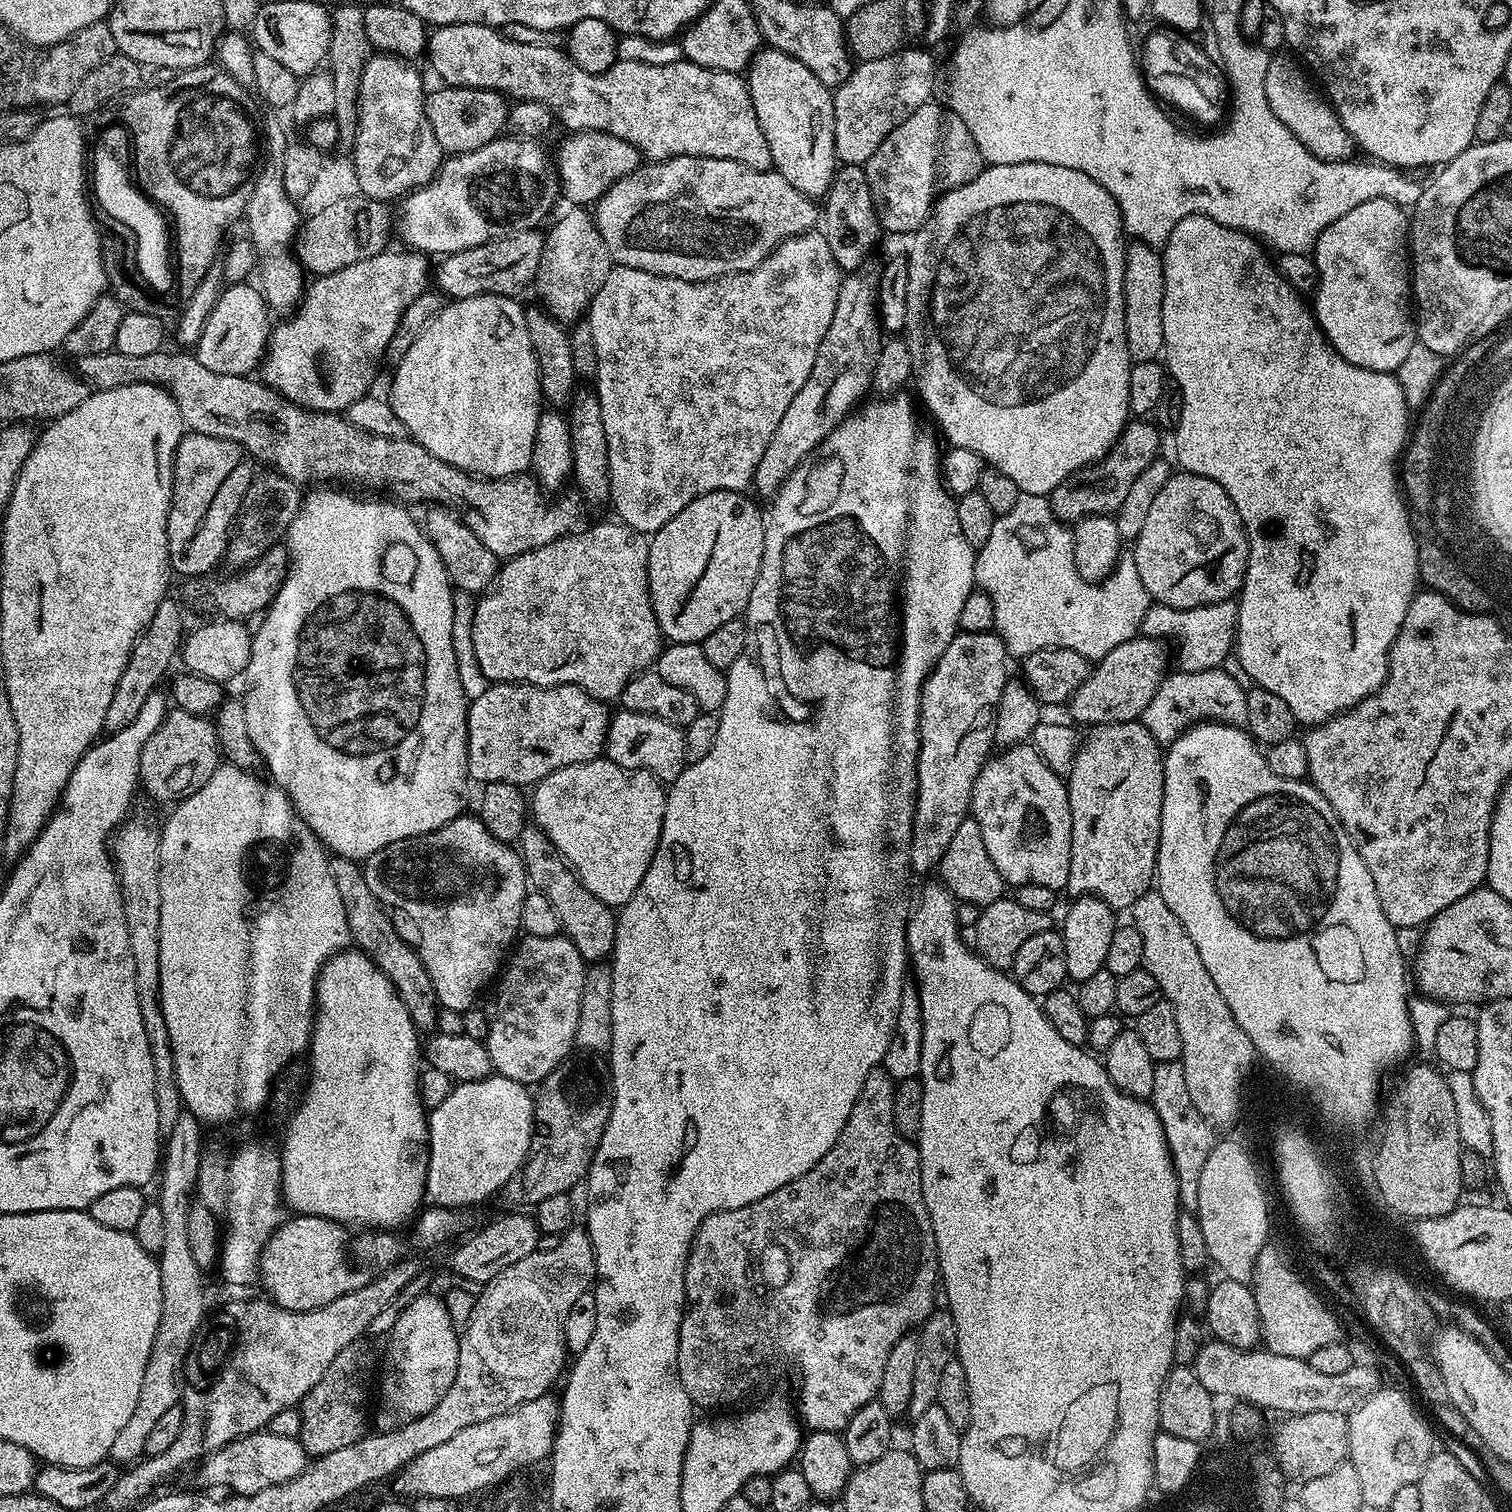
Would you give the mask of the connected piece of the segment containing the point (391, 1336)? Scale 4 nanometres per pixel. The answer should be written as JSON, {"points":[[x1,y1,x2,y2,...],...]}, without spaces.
{"points":[[425,1294,414,1298,394,1322,386,1337,388,1357,380,1376,380,1409,374,1412,374,1424,381,1432,389,1432,412,1420,422,1418,442,1402,454,1374,458,1374,460,1338,443,1299]]}

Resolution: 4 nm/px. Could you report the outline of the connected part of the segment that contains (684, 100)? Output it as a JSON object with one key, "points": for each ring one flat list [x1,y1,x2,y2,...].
{"points":[[442,24,433,27,428,33,427,60,441,85,450,88,489,88,500,92,505,98,511,97,513,101,542,102,568,130,609,132,614,134,614,138,633,144,641,157,652,162,668,160,672,156,705,156,733,160,759,172,772,168,770,146,766,146,766,134,762,134,762,126,758,126,758,114,754,114,745,77,734,72,719,72,677,58,670,66,617,60,610,70,590,74,579,68,563,47,555,48,547,42,518,42,488,24]]}

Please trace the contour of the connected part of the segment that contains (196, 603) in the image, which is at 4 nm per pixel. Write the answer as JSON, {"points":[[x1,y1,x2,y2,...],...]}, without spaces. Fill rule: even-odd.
{"points":[[273,546,263,552,253,564,243,565,233,576,224,576,215,580,212,574,202,575,187,581,184,588,183,603,205,612,208,618,223,618,226,620,244,620,254,611,265,611,276,591,284,581,284,573,288,571,288,553,283,547]]}

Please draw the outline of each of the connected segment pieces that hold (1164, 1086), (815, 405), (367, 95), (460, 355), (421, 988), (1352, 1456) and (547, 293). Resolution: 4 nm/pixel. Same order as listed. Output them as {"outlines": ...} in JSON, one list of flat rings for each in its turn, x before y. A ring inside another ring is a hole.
{"outlines":[[[1183,1063,1156,1064,1153,1077,1153,1089,1149,1103,1162,1122,1163,1133,1166,1134,1167,1146,1171,1152,1175,1178,1178,1182,1179,1202,1181,1209,1195,1213,1198,1206,1198,1180,1201,1177,1201,1166,1209,1157,1210,1150,1216,1143,1213,1127,1204,1120,1198,1110,1190,1102,1190,1090,1187,1089]],[[857,270,841,279,834,318,830,318,830,330,826,330,826,338,822,338,822,346,818,346,814,370,810,370,810,378,806,378,802,390,794,394,794,402,790,402,786,414,782,414,782,422,778,422,774,438,770,438,770,446,766,446,758,461,754,488,765,498,779,492,784,479,815,452,817,446,865,399,864,391,867,393,872,387,882,329,876,315,877,281,864,274]],[[372,54,362,70,356,139,350,148,350,159,356,168,360,192,370,199,399,201,430,183,441,166,442,149,426,118,426,87,416,66,400,56]],[[471,296,445,303,443,310,424,327,422,334,414,338,414,346,410,346,410,350,406,350,406,354,402,354,402,358,395,361,396,373,392,376,390,403,394,414,402,418,402,426,406,426,408,436,426,450,430,450,434,458,442,458,442,462,450,462,450,466,458,470,471,472,473,476,483,476,489,480,502,480,506,476,519,476,529,471,534,450,534,430,538,430,538,418,542,411,538,362,530,346,525,309,520,308,518,301,519,299,511,296]],[[333,855,328,865,330,878,334,878,334,886,338,886,342,906,346,909,346,926,351,943,359,951,366,953,376,963,378,970,382,970,382,974,386,974,398,998,402,998,402,1006,406,1006,417,1029,435,1029,438,1001,430,982,430,974,426,974,426,966,420,961,418,953,398,934,389,909,376,897,374,890,370,890,370,882,366,882,363,867,355,860,338,855]],[[1381,1386,1370,1393,1348,1417,1348,1460,1358,1470,1362,1498,1370,1509,1387,1510,1401,1486,1417,1483,1432,1456,1432,1432,1404,1392]],[[580,206,567,210,569,212,549,232,543,233,544,245,534,289,540,295,539,303,544,311,561,324,571,326,587,313,598,290,602,290,602,282,606,282,606,274,610,274,614,261,596,228,593,213]]]}

